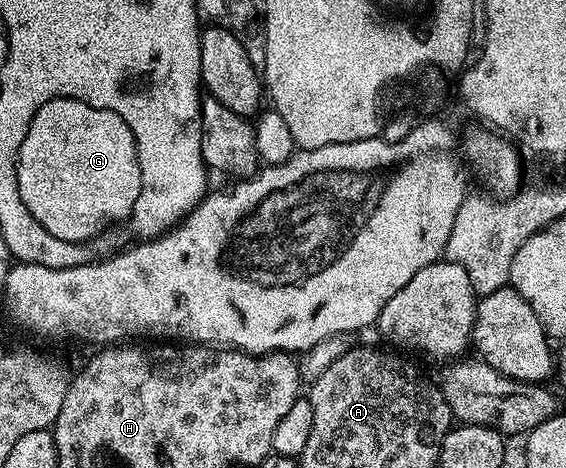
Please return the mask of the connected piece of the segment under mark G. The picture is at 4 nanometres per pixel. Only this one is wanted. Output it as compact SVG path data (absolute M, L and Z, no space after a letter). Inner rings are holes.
M52 99L36 111L36 115L28 127L27 135L21 142L20 151L17 154L16 184L19 185L20 199L28 211L53 237L78 245L87 243L87 240L102 231L103 225L108 221L128 220L132 216L135 201L139 199L139 193L142 192L142 169L138 161L134 134L131 133L130 126L123 121L123 117L119 117L113 110L87 105L86 102L78 99Z

